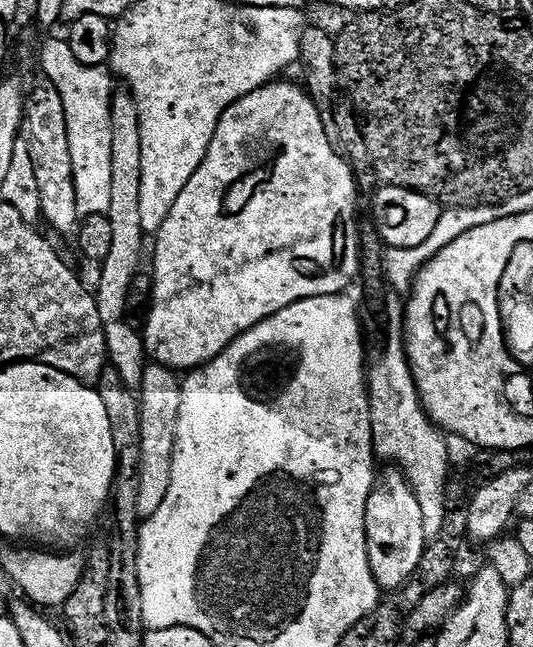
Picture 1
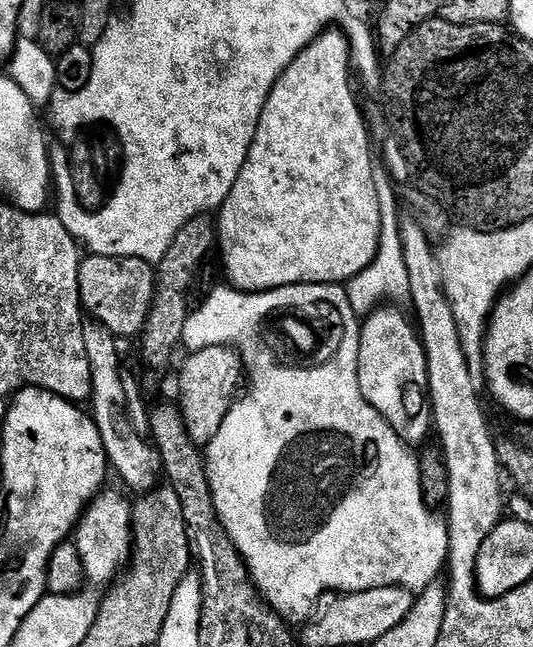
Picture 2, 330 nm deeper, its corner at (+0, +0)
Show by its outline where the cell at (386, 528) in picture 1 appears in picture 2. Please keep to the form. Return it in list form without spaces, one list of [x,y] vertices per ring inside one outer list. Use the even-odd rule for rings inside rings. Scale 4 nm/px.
[[[377,306],[363,317],[360,324],[360,357],[356,363],[358,386],[366,402],[370,402],[370,406],[386,418],[401,440],[416,446],[434,424],[432,406],[426,395],[428,363],[417,325],[407,311],[399,312],[396,308],[399,307]]]

